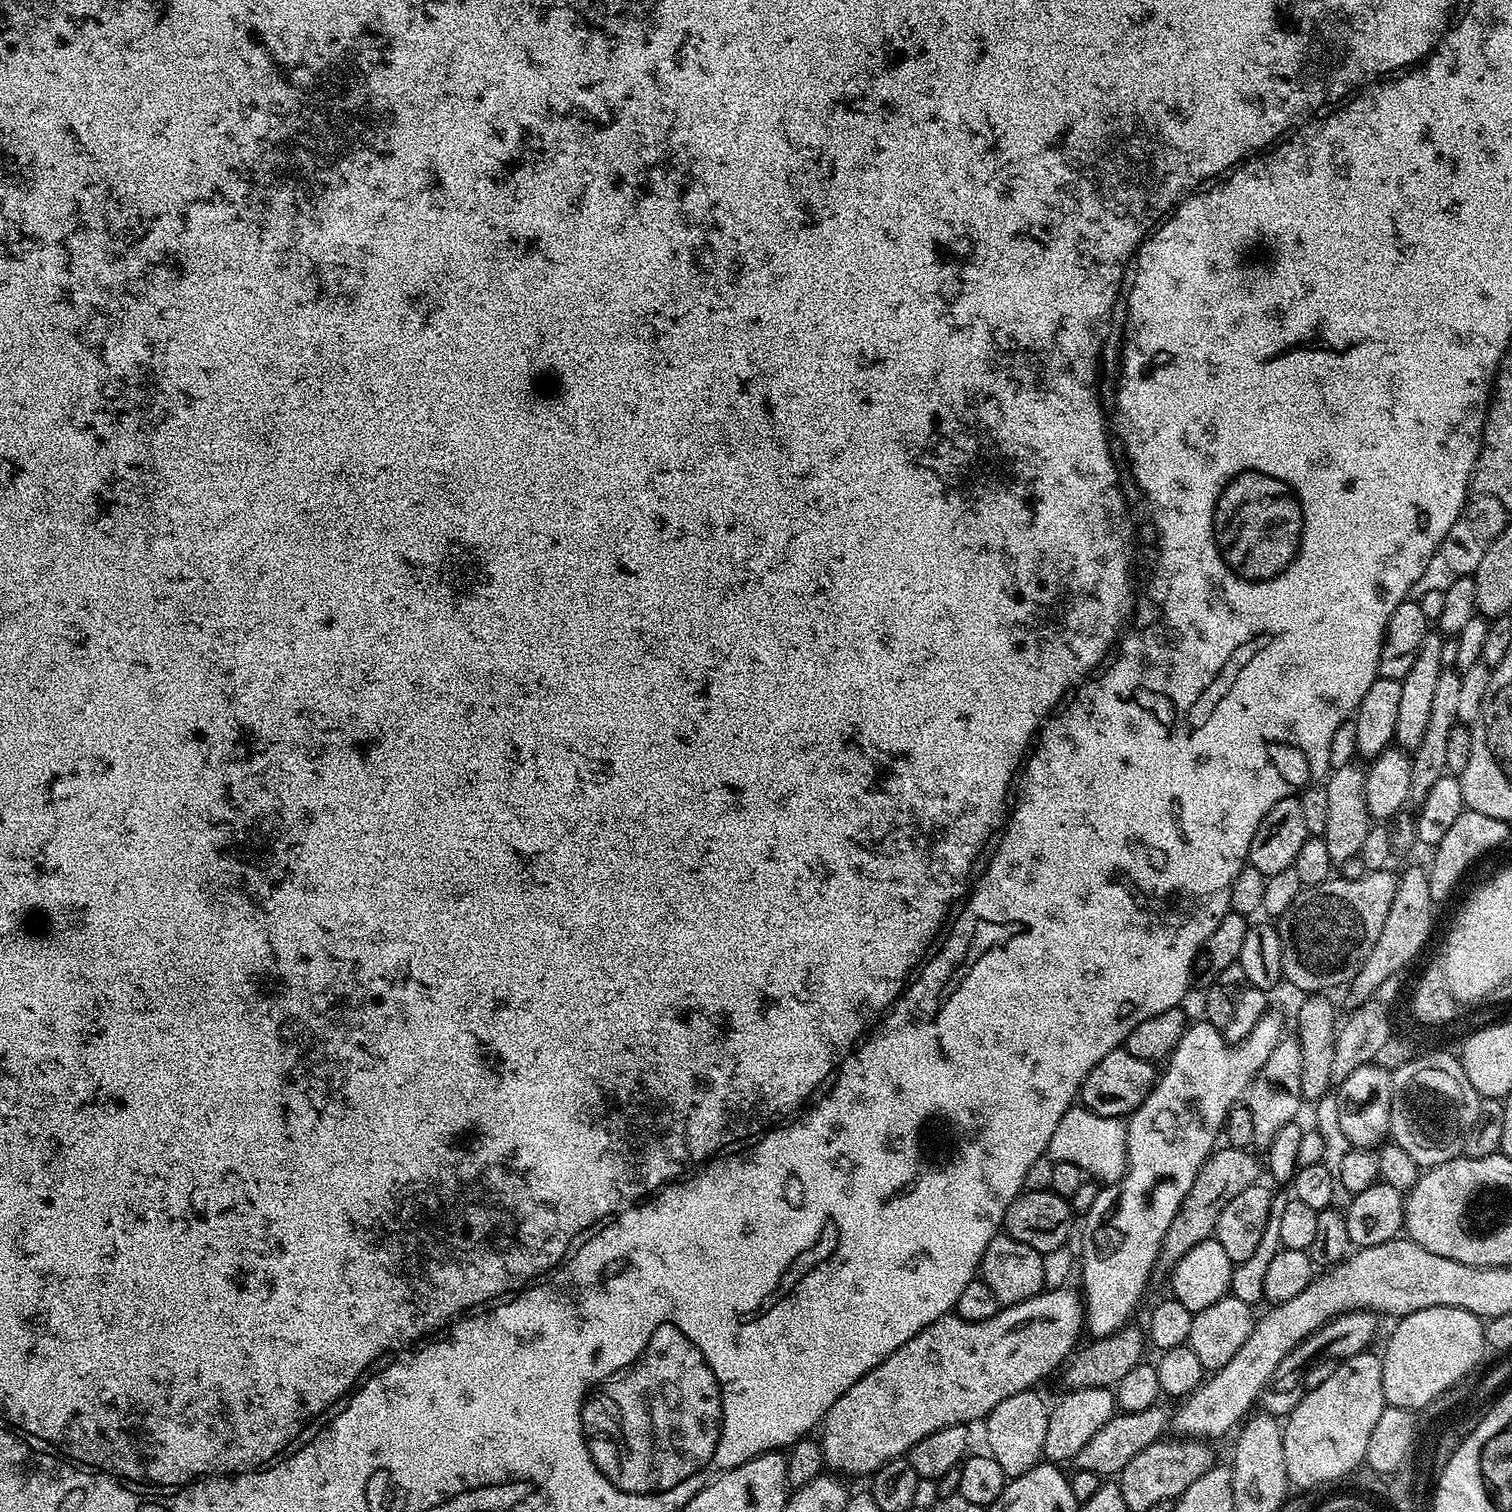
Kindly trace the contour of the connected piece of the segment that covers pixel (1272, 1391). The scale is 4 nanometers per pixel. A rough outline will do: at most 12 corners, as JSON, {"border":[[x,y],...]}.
{"border":[[1344,1312],[1307,1336],[1278,1366],[1262,1396],[1272,1414],[1301,1397],[1299,1372],[1319,1352],[1332,1362],[1361,1355],[1375,1312]]}

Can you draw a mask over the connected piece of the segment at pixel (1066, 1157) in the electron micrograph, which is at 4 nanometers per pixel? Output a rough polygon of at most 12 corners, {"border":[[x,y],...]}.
{"border":[[1083,1106],[1062,1114],[1048,1143],[1053,1161],[1093,1181],[1128,1170],[1125,1121]]}

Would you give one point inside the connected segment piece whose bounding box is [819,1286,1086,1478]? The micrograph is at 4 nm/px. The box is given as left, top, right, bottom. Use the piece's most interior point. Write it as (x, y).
(953, 1372)

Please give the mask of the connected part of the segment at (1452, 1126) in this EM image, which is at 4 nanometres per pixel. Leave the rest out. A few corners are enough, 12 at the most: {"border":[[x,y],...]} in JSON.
{"border":[[1459,1059],[1393,1071],[1391,1139],[1421,1169],[1457,1159],[1482,1097]]}

